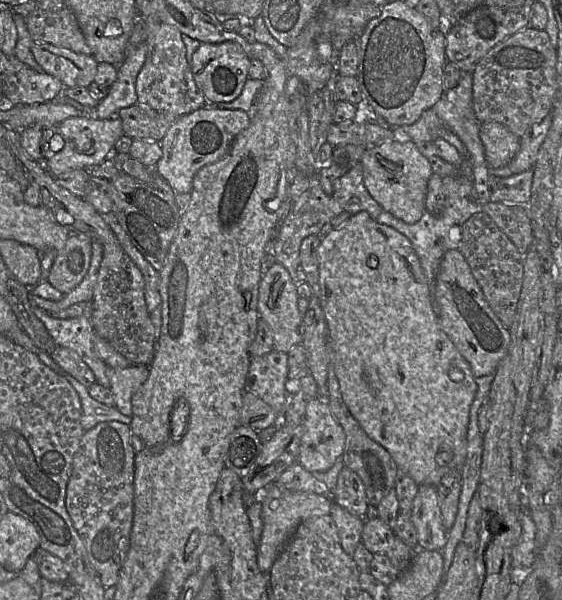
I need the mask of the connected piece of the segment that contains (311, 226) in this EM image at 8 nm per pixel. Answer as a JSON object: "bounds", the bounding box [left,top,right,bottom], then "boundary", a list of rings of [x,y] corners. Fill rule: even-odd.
{"bounds":[269,163,382,282],"boundary":[[[358,163],[346,174],[334,181],[331,195],[327,195],[323,191],[318,171],[302,172],[294,169],[294,179],[290,187],[290,209],[284,221],[279,225],[269,251],[274,260],[287,269],[290,277],[295,282],[297,267],[301,265],[300,246],[304,238],[310,235],[319,235],[322,227],[327,222],[343,212],[353,215],[366,211],[372,218],[377,218],[382,209],[364,185],[361,163]]]}

